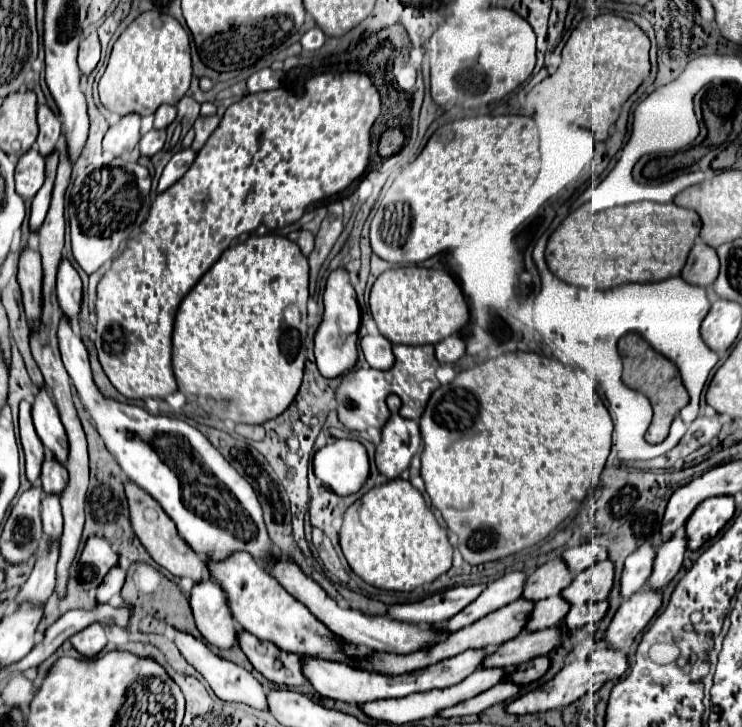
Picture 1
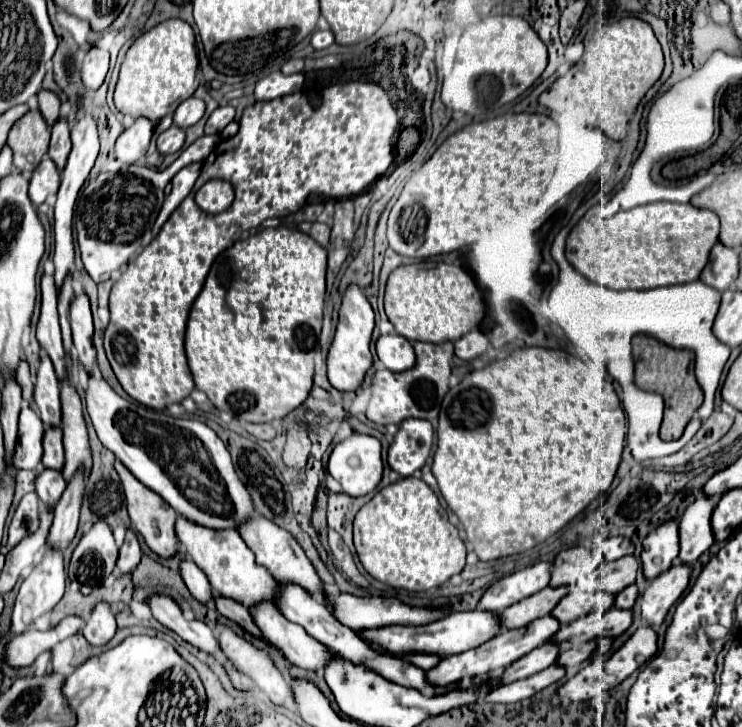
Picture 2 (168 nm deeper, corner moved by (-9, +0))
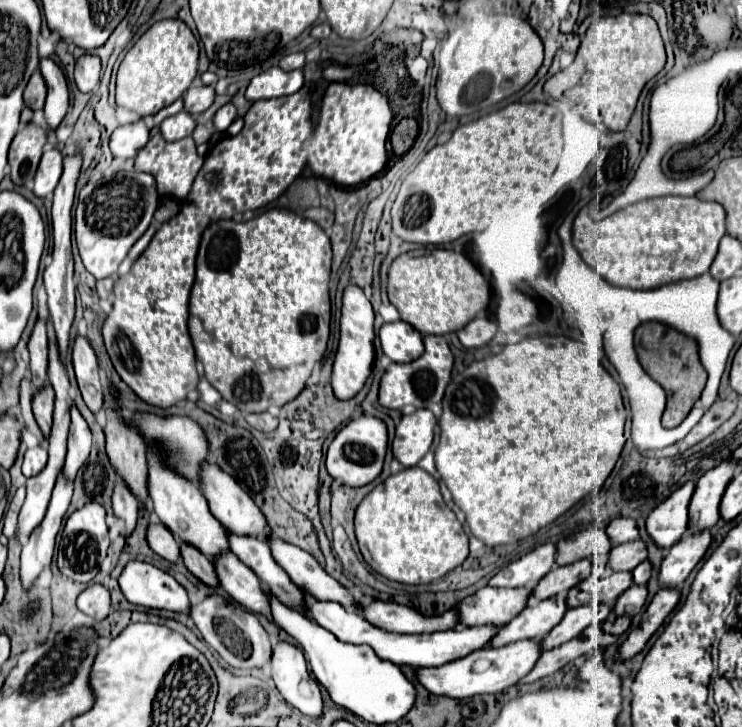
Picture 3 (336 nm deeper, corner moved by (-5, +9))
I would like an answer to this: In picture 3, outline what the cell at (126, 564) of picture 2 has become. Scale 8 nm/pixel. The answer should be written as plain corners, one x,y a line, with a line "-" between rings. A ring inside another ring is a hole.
118,482
116,488
114,488
112,506
114,506
114,516
124,522
124,530
122,530
120,534
122,534
124,538
128,538
128,536
134,532
134,528
136,528
140,504
138,504
138,500
134,498
134,494
126,488
124,482

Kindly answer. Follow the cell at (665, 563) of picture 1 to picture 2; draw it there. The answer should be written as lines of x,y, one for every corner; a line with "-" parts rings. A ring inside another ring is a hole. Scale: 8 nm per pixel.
698,497
680,519
680,559
684,563
694,563
704,551
714,543
712,533
712,511
716,503
712,497

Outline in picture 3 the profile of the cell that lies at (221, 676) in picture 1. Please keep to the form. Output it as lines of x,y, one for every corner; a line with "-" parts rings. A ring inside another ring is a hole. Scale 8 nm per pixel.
128,562
118,582
132,604
190,614
186,590
170,574
148,562

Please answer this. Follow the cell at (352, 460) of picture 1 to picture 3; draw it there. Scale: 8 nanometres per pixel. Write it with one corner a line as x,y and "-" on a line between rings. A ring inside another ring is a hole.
360,416
356,420
350,420
328,446
326,454
328,474
346,486
370,484
382,472
386,450
388,450
388,432
382,420
374,416

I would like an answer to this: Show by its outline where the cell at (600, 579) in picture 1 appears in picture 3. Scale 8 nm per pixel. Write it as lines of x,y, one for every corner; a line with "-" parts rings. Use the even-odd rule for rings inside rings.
642,540
614,546
608,554
608,572
632,572
646,560
646,544

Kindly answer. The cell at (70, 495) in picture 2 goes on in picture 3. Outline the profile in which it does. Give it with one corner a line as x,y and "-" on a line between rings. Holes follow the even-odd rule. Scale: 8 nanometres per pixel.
74,406
72,408
70,436
68,436
68,456
66,456
66,464
64,464
64,470
62,470
66,474
66,478
70,478
70,482
74,482
78,470
84,466
84,462
90,454
90,442
92,442
90,428

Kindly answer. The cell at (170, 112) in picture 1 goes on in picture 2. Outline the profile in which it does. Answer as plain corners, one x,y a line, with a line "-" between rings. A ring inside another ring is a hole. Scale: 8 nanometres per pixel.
190,97
186,101
182,101
178,105
178,109
174,111
174,125
186,129
186,127
192,127
194,123
198,123
202,119
206,111
206,103
202,99
196,99
196,97

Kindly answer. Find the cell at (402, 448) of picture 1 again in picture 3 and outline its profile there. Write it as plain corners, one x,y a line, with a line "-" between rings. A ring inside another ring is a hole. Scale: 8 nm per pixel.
414,410
412,414
402,416
396,426
392,454
402,466
416,466
418,460
430,450
434,438
436,418
430,410

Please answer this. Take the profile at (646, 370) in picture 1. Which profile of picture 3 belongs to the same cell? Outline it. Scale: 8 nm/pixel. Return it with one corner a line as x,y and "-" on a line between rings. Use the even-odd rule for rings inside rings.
646,322
636,328
636,352
642,368
650,374
652,380
656,380
668,394
668,404
662,416
664,428
674,428
682,424
682,420
688,416
694,402
700,398
704,384
706,384
706,370
700,364
698,358
698,346
692,338
678,332
672,334
672,330
660,322

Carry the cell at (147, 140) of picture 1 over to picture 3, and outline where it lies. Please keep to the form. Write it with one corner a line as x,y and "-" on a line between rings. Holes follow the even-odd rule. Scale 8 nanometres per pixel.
180,112
176,116
170,116
166,118
162,124
160,124
160,134
162,138
174,142
174,140
180,140
180,138
186,138
192,134
196,122
194,118
188,114
188,112

